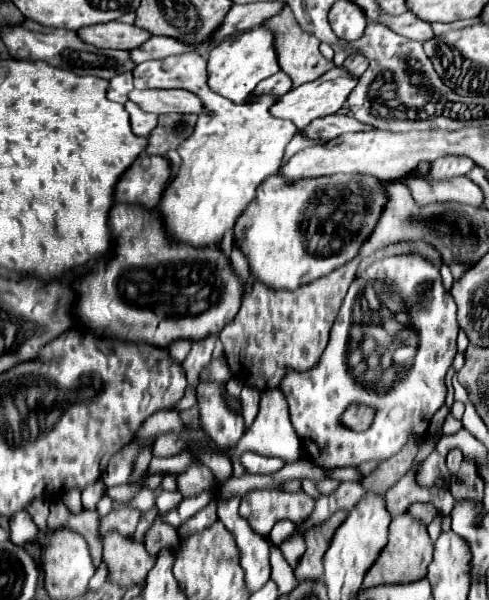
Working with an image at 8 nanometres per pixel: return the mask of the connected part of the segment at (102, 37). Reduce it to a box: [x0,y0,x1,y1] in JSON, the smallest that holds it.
[77,23,151,49]

